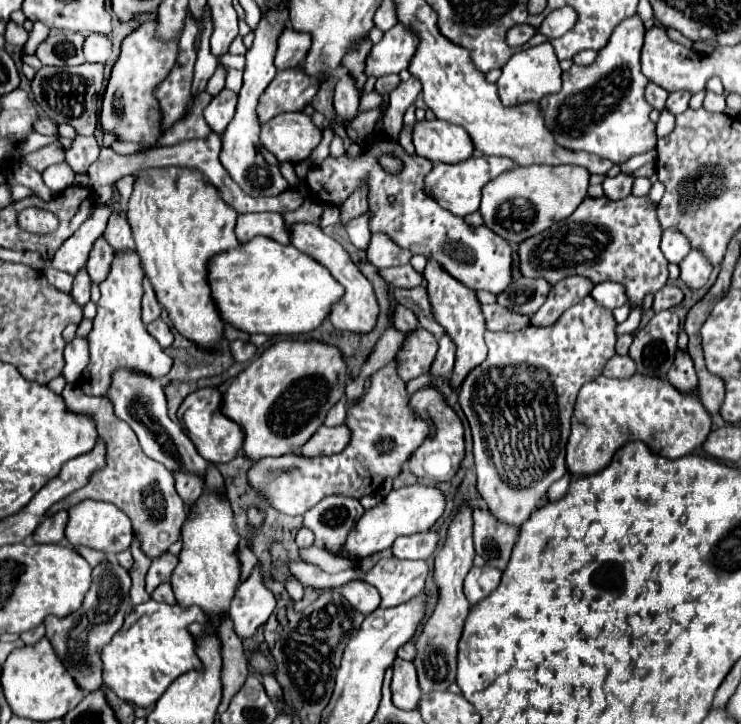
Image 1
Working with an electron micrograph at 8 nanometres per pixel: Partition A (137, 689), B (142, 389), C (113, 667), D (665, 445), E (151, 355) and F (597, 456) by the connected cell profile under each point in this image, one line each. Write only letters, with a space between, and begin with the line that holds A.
A C
B
D F
E

